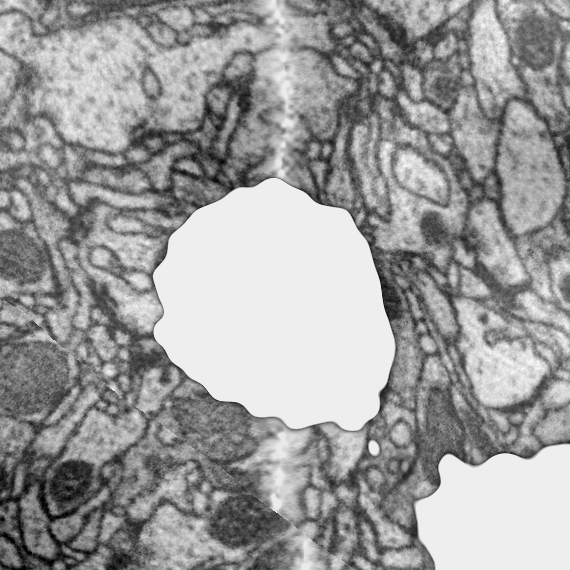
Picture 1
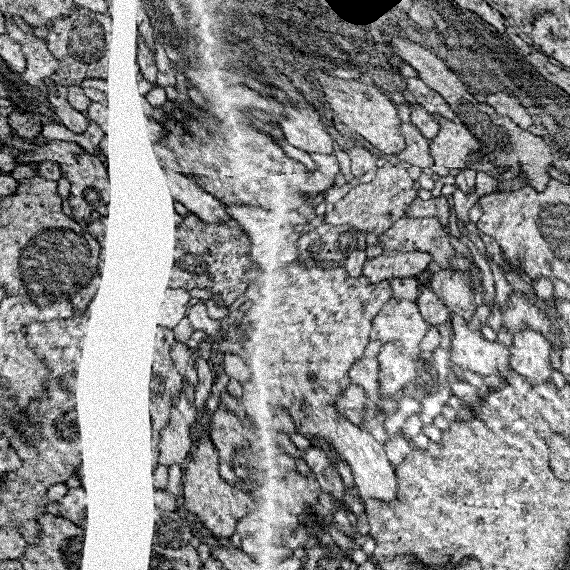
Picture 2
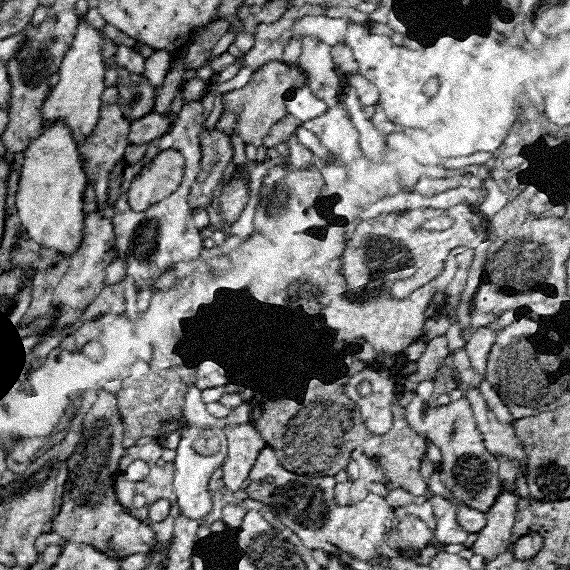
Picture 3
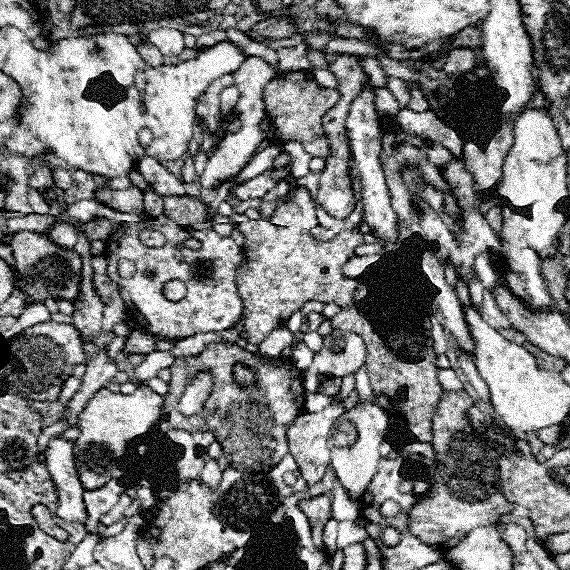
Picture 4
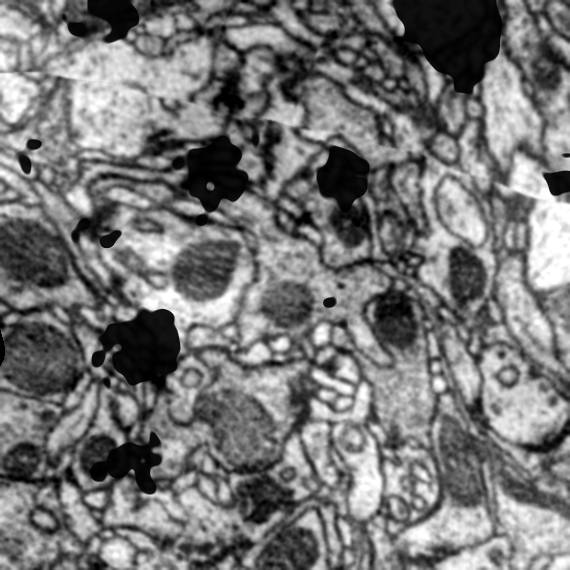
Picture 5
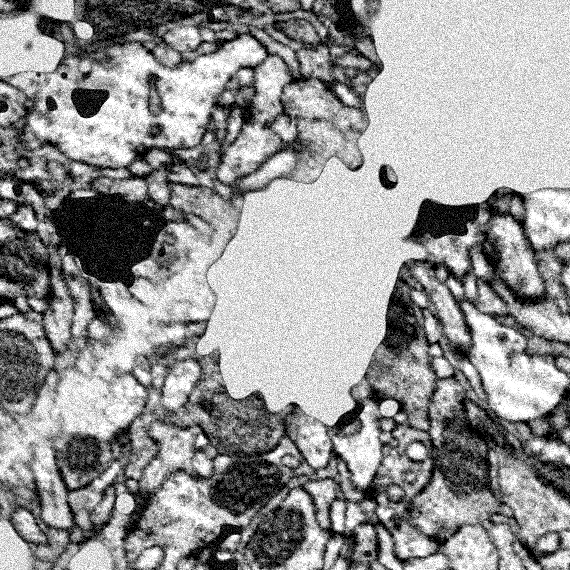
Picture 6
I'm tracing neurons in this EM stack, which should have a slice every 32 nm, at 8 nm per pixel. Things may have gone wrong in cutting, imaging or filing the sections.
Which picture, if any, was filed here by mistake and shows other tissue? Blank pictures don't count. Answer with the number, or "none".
2

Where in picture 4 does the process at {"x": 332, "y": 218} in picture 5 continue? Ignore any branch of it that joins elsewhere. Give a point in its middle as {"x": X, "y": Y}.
{"x": 294, "y": 217}

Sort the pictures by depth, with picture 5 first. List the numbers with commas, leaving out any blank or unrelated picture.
5, 3, 1, 6, 4

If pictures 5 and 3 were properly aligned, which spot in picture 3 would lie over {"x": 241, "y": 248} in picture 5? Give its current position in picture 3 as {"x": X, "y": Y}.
{"x": 358, "y": 239}

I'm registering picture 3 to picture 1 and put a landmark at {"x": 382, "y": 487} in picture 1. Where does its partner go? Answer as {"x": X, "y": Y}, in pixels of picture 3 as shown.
{"x": 150, "y": 518}

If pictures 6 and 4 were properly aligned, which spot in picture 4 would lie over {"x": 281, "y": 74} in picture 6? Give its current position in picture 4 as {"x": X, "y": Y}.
{"x": 261, "y": 74}

